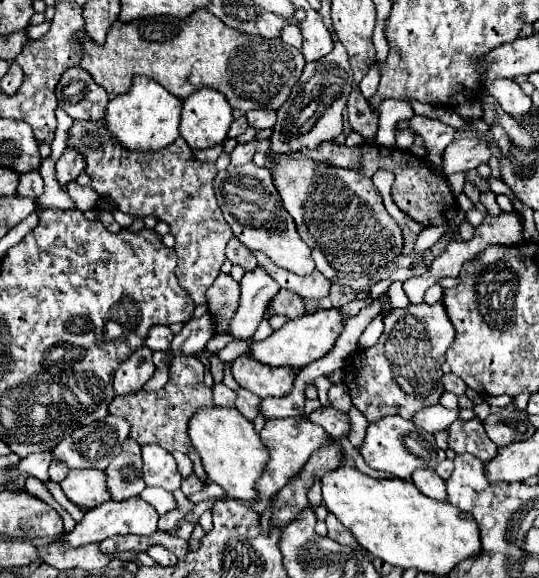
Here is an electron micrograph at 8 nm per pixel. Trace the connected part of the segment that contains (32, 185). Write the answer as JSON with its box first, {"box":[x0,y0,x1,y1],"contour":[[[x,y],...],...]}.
{"box":[17,170,43,200],"contour":[[[39,170],[21,174],[19,186],[17,186],[17,194],[19,194],[19,196],[29,196],[29,198],[33,198],[33,200],[43,194],[43,178],[41,178]]]}

